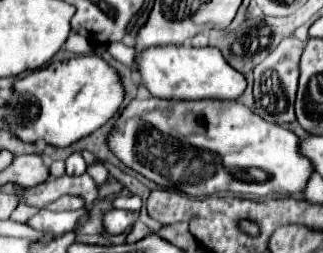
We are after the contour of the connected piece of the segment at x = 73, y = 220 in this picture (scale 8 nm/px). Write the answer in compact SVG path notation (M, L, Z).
M87 207L77 209L77 211L65 211L65 213L53 213L53 211L45 211L41 209L37 215L33 215L27 225L37 229L37 231L51 231L55 235L61 233L69 233L75 231L79 227L79 221L87 215Z

